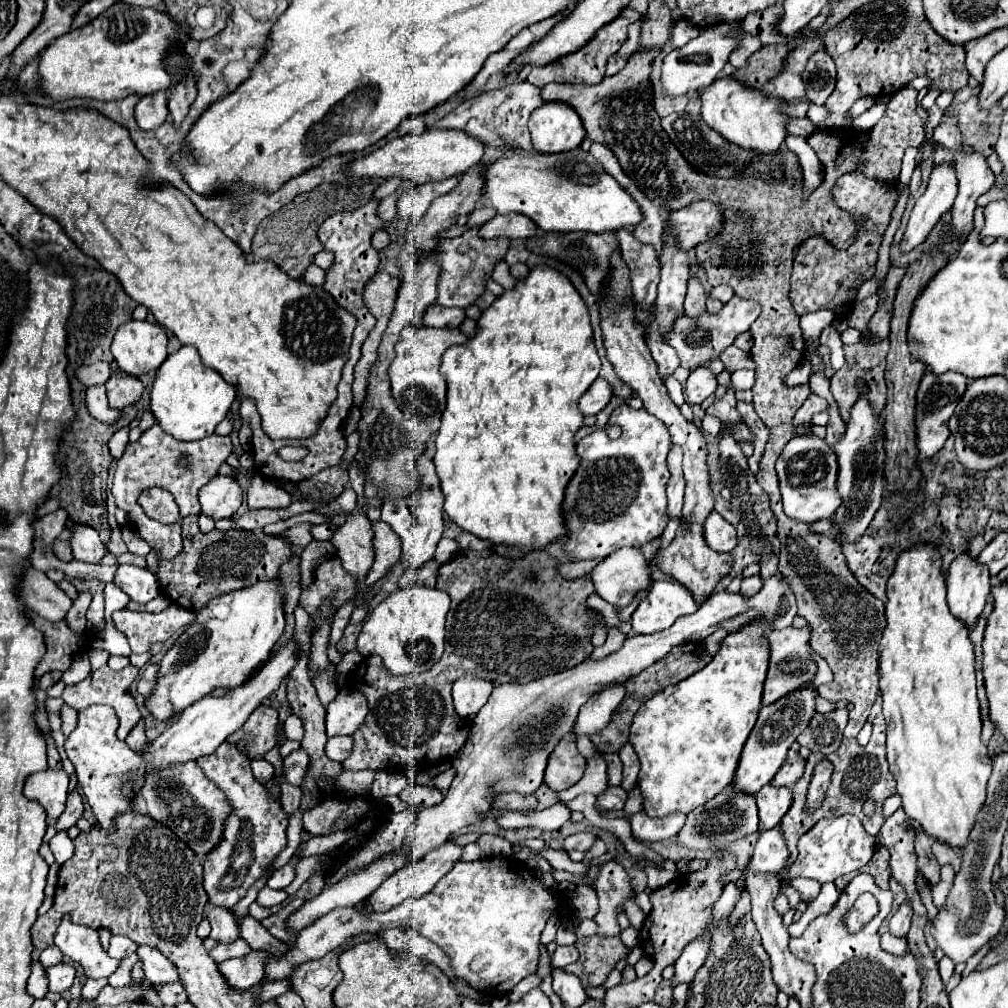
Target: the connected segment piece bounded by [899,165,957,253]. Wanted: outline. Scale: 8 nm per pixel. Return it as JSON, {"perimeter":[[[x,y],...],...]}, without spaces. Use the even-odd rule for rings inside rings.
{"perimeter":[[[935,165],[929,177],[925,193],[915,201],[915,207],[909,217],[909,225],[899,243],[903,253],[909,253],[913,247],[925,241],[929,231],[937,225],[941,213],[953,207],[957,195],[957,177],[953,165]]]}

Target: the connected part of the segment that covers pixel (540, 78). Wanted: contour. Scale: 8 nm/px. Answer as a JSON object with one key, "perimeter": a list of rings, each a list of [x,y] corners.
{"perimeter":[[[625,7],[611,23],[603,25],[595,33],[595,37],[587,45],[583,45],[581,49],[577,49],[575,53],[569,53],[569,55],[565,55],[565,57],[561,57],[557,61],[547,63],[547,65],[537,65],[537,67],[533,65],[529,69],[527,81],[533,83],[533,85],[537,85],[537,87],[543,87],[543,85],[547,85],[551,81],[557,81],[557,83],[583,83],[583,85],[595,85],[595,83],[599,83],[605,77],[607,59],[611,55],[615,55],[619,51],[619,47],[623,45],[623,41],[627,39],[627,25],[633,23],[633,21],[637,21],[637,19],[639,19],[639,13],[633,11],[633,9],[629,9],[629,7]]]}

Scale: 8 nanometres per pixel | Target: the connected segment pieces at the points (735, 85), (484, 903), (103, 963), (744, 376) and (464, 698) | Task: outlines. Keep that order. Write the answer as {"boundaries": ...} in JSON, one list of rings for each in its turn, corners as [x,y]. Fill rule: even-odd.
{"boundaries":[[[[729,77],[717,79],[711,87],[705,87],[699,93],[703,101],[701,107],[703,121],[719,135],[723,135],[727,141],[747,151],[753,151],[757,157],[773,157],[779,151],[779,147],[785,143],[787,121],[791,121],[791,117],[783,113],[783,107],[789,105],[787,101],[763,97],[761,91],[749,89]]],[[[485,857],[471,863],[457,861],[427,895],[407,899],[391,911],[365,915],[351,907],[333,909],[319,917],[315,925],[309,925],[299,933],[295,945],[289,947],[283,957],[271,957],[265,967],[265,977],[285,979],[291,969],[321,959],[353,935],[405,925],[439,945],[451,959],[453,973],[465,979],[473,989],[495,993],[497,987],[507,981],[507,991],[511,991],[521,979],[535,973],[539,961],[539,935],[551,913],[555,909],[561,911],[559,905],[561,897],[551,897],[537,881],[535,873],[515,857]]],[[[63,921],[55,935],[55,945],[73,961],[77,961],[91,979],[109,977],[121,965],[121,959],[107,955],[99,941],[99,931],[71,921]]],[[[739,369],[739,371],[733,371],[733,375],[731,375],[731,387],[733,387],[735,391],[751,389],[753,383],[755,383],[755,371]]],[[[465,675],[453,683],[453,705],[459,717],[463,719],[473,719],[479,709],[487,703],[489,695],[493,691],[493,683]]]]}

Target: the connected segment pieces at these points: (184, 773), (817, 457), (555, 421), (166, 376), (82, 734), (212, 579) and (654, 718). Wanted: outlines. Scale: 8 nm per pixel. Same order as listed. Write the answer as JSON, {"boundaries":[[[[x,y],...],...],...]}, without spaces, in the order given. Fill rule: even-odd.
{"boundaries":[[[[187,761],[187,765],[181,767],[171,765],[171,769],[163,769],[163,773],[151,773],[141,789],[141,795],[147,801],[149,815],[171,827],[175,835],[185,841],[197,855],[209,853],[219,843],[229,805],[217,785],[203,775],[195,761]]],[[[815,435],[811,437],[795,437],[791,439],[777,461],[777,475],[779,475],[779,489],[783,495],[783,509],[789,517],[813,523],[819,519],[829,519],[835,509],[841,505],[841,497],[835,491],[837,481],[837,457],[831,451],[831,447],[825,443],[825,439],[819,439]],[[817,463],[813,471],[809,467]]],[[[535,265],[523,279],[517,279],[513,289],[503,291],[503,295],[497,297],[493,301],[493,305],[481,313],[481,317],[477,319],[475,335],[467,343],[453,345],[445,351],[445,355],[441,359],[441,375],[445,375],[445,379],[447,379],[447,407],[441,415],[441,427],[435,437],[437,451],[435,451],[433,461],[435,461],[437,475],[441,479],[443,493],[445,493],[445,513],[461,529],[465,529],[481,539],[489,539],[493,543],[507,543],[507,545],[523,547],[525,551],[543,547],[549,541],[565,535],[563,517],[561,517],[561,501],[563,501],[563,493],[565,493],[569,479],[573,477],[575,469],[579,467],[579,457],[575,453],[573,435],[583,425],[583,415],[579,413],[577,403],[579,403],[581,395],[589,389],[589,385],[597,379],[599,369],[601,369],[601,361],[599,361],[599,355],[593,345],[593,329],[591,329],[587,305],[585,305],[583,297],[579,295],[579,291],[573,287],[573,283],[561,271],[557,271],[549,265]]],[[[183,345],[157,369],[157,377],[151,389],[151,411],[159,425],[175,439],[199,441],[203,437],[209,437],[225,419],[235,395],[235,385],[221,379],[217,371],[205,367],[195,347]]],[[[91,705],[79,711],[79,723],[65,741],[67,757],[75,765],[79,787],[103,829],[115,829],[115,817],[133,811],[133,797],[123,797],[123,777],[143,765],[143,759],[125,741],[115,737],[119,721],[109,705]]],[[[198,515],[185,517],[183,521],[183,549],[179,557],[159,561],[153,575],[159,581],[161,593],[175,605],[199,611],[213,597],[231,593],[253,585],[259,579],[273,579],[279,575],[279,567],[287,563],[297,551],[283,535],[267,535],[263,531],[217,531],[201,533]]],[[[753,621],[751,625],[743,625],[743,629],[735,631],[735,633],[729,633],[723,643],[721,643],[721,649],[719,653],[713,657],[713,661],[703,667],[701,671],[693,673],[691,677],[679,681],[677,685],[671,685],[667,689],[663,689],[661,693],[653,695],[651,699],[647,699],[639,711],[635,713],[633,717],[633,725],[631,725],[631,735],[629,735],[629,743],[633,745],[635,741],[635,751],[639,755],[639,761],[641,761],[641,771],[639,771],[639,777],[637,777],[637,787],[641,789],[641,795],[643,795],[643,811],[649,815],[649,817],[655,817],[655,819],[661,819],[661,817],[669,817],[673,813],[683,813],[687,815],[689,811],[693,811],[695,807],[707,803],[711,797],[715,797],[719,791],[723,791],[733,779],[735,779],[735,765],[739,765],[739,753],[743,751],[743,745],[757,721],[757,713],[761,709],[761,691],[763,691],[763,683],[765,683],[765,677],[767,677],[767,665],[769,665],[769,657],[771,657],[771,645],[767,645],[767,637],[771,633],[771,623],[769,621]]]]}

